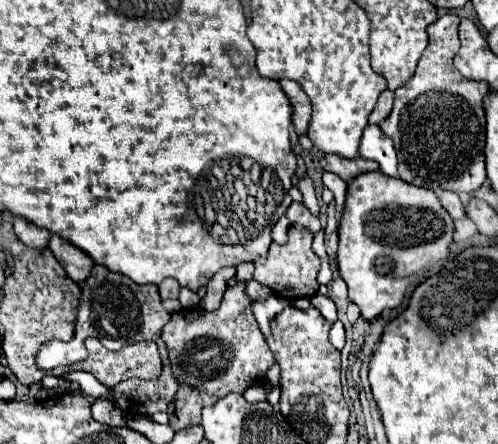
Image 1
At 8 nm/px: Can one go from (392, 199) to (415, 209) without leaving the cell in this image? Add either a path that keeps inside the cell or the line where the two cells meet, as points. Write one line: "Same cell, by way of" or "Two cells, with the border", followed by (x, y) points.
Same cell, by way of (393, 200)

